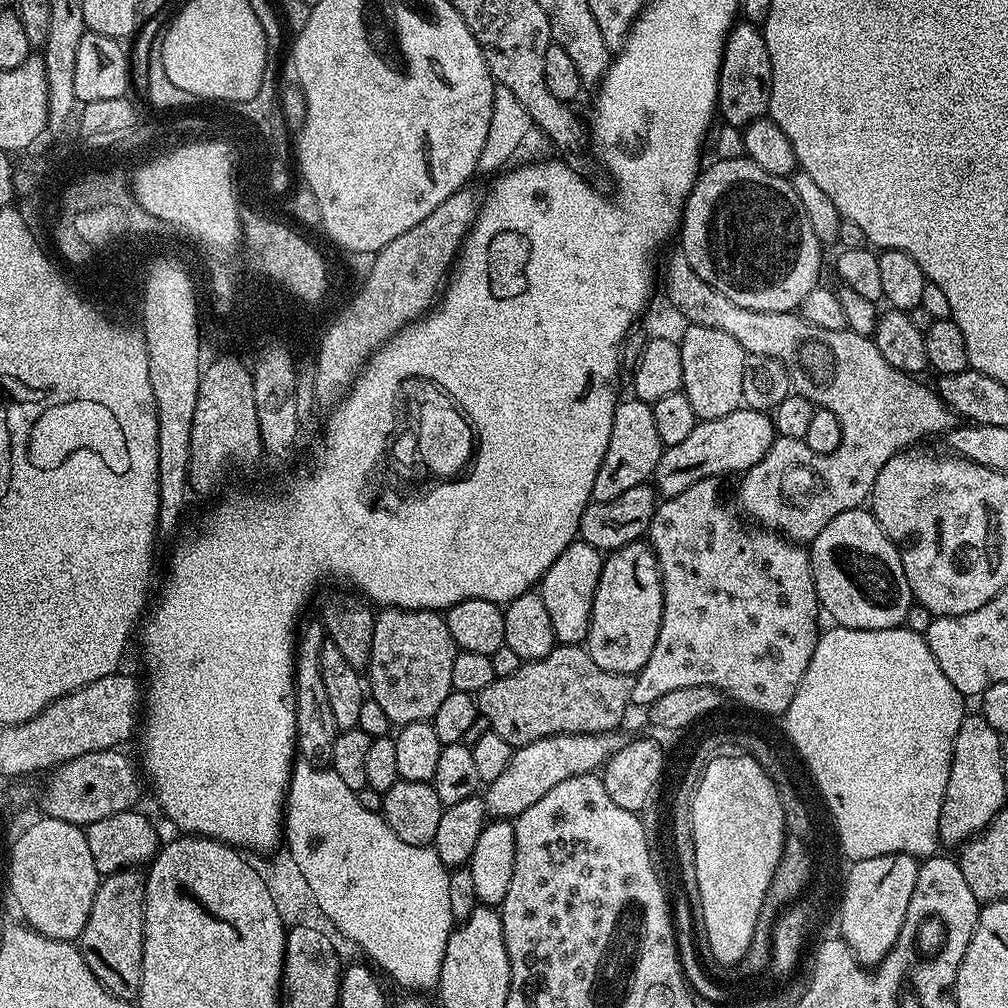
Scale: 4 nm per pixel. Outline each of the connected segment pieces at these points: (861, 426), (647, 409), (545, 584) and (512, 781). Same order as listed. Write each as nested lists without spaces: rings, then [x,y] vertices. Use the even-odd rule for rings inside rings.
[[[683,254],[669,258],[668,265],[664,268],[662,292],[674,304],[675,309],[685,315],[689,324],[723,330],[743,346],[745,353],[769,356],[782,362],[792,383],[791,391],[806,398],[817,408],[830,410],[830,414],[835,414],[838,422],[842,422],[842,442],[834,454],[814,454],[814,450],[810,450],[810,446],[801,441],[777,436],[762,462],[743,473],[739,507],[744,507],[757,525],[775,530],[793,542],[810,542],[822,534],[822,530],[826,530],[826,526],[830,526],[838,514],[861,507],[871,497],[878,470],[886,466],[890,457],[911,449],[915,440],[924,440],[938,432],[944,434],[957,427],[956,413],[946,407],[935,387],[928,385],[927,388],[915,375],[890,366],[890,362],[882,358],[882,350],[878,350],[875,339],[871,336],[854,334],[847,328],[822,330],[822,326],[814,326],[796,312],[759,312],[738,306],[730,302],[726,294],[718,294],[714,286],[702,282],[702,278],[694,274],[690,262]]]
[[[635,398],[621,399],[614,410],[610,442],[606,446],[602,466],[598,466],[598,478],[594,478],[592,500],[598,504],[610,502],[618,498],[618,494],[626,494],[626,490],[645,483],[655,473],[661,451],[658,430],[654,427],[652,405]]]
[[[575,539],[546,570],[541,578],[538,591],[542,602],[546,602],[546,610],[550,613],[550,626],[554,626],[557,644],[583,645],[588,639],[594,594],[598,590],[598,578],[602,574],[605,557],[585,540]]]
[[[619,731],[599,732],[598,734],[562,734],[547,736],[538,742],[530,742],[526,746],[515,749],[510,758],[510,766],[502,770],[499,778],[494,778],[483,789],[482,795],[488,806],[488,816],[501,820],[512,820],[520,816],[522,810],[530,810],[538,798],[544,797],[549,790],[554,790],[558,782],[566,778],[574,778],[578,774],[595,773],[604,765],[618,749],[626,743]]]

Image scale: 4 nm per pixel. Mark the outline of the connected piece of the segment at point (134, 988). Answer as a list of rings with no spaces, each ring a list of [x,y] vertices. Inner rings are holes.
[[[124,868],[103,877],[90,906],[90,918],[78,938],[80,953],[86,966],[102,982],[110,994],[135,1001],[142,982],[142,950],[144,949],[144,881],[145,873]]]

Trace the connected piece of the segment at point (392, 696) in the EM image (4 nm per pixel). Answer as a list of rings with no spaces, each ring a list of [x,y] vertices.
[[[384,608],[377,611],[374,642],[366,669],[366,688],[371,700],[382,706],[393,726],[431,721],[432,716],[438,714],[438,706],[442,706],[442,701],[453,691],[451,670],[457,653],[454,638],[450,638],[450,630],[440,612],[428,612],[425,608]]]

